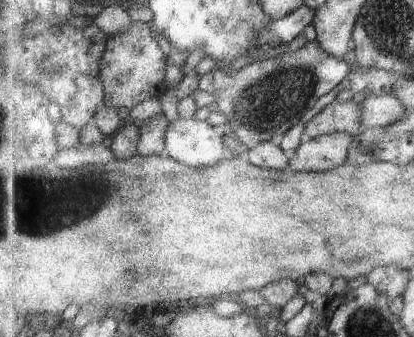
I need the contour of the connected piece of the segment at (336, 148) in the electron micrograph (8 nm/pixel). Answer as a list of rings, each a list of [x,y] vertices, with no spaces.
[[[328,133],[303,142],[289,159],[288,168],[296,171],[326,172],[343,165],[353,136],[350,133]]]

